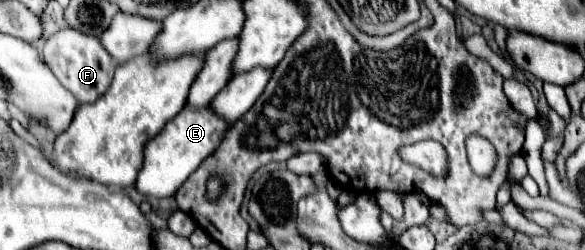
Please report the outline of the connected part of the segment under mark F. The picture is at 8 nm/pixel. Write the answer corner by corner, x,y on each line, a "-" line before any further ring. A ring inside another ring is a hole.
76,29
58,31
44,45
44,61
52,69
56,79
76,97
78,103
90,103
110,89
114,75
114,59
102,47
98,37
80,33

